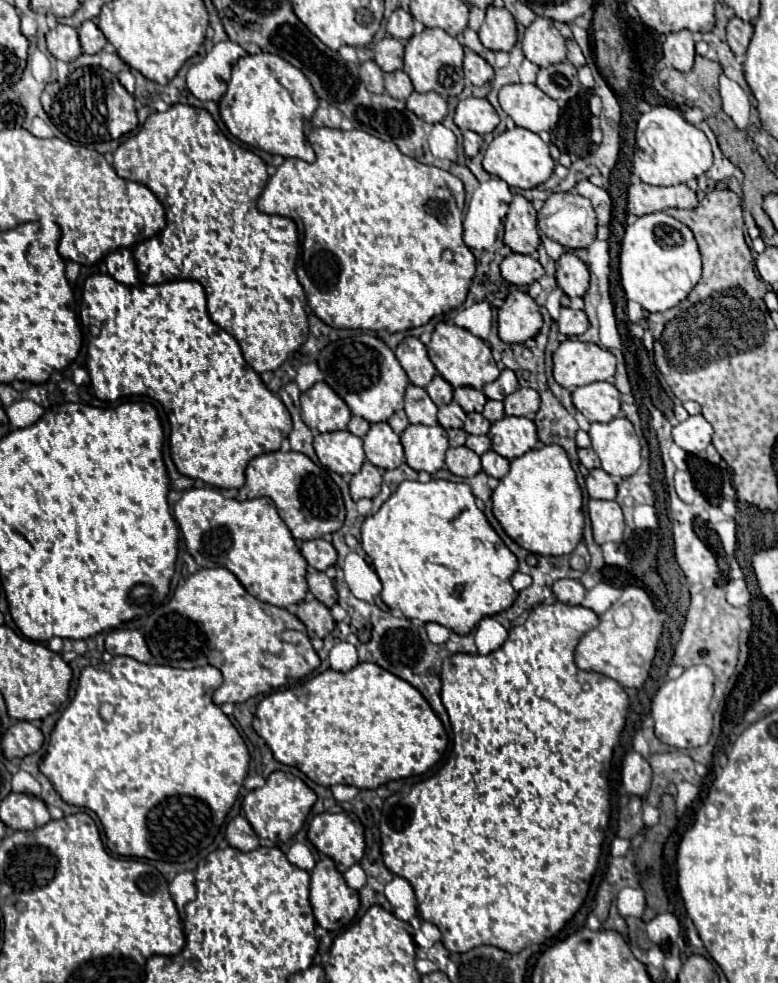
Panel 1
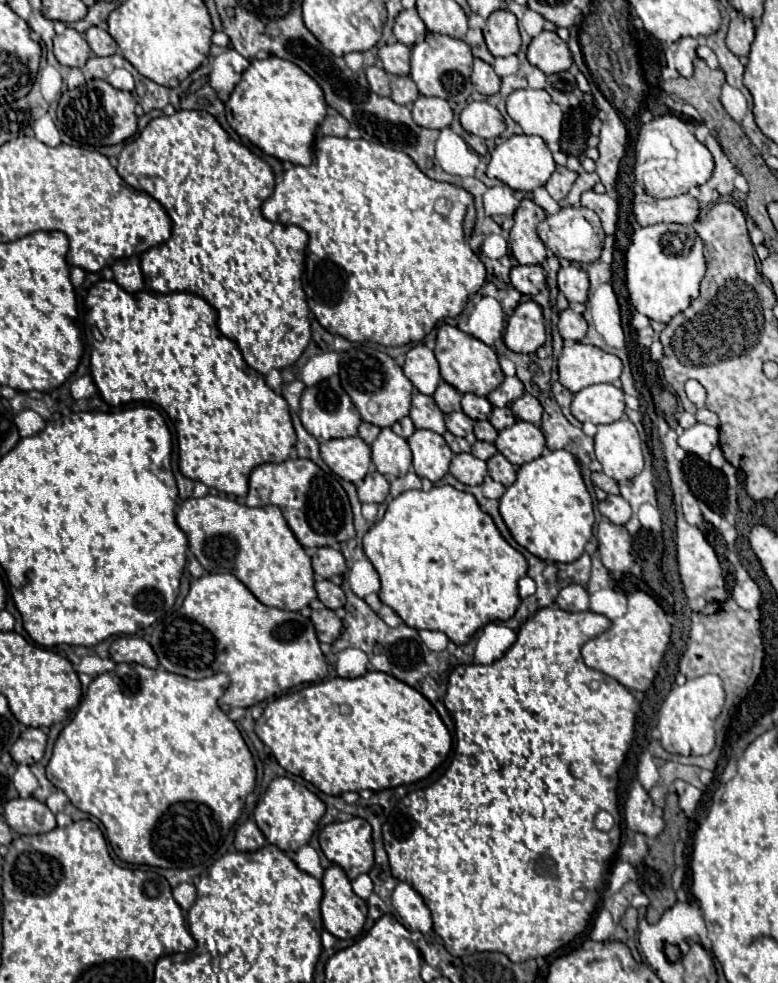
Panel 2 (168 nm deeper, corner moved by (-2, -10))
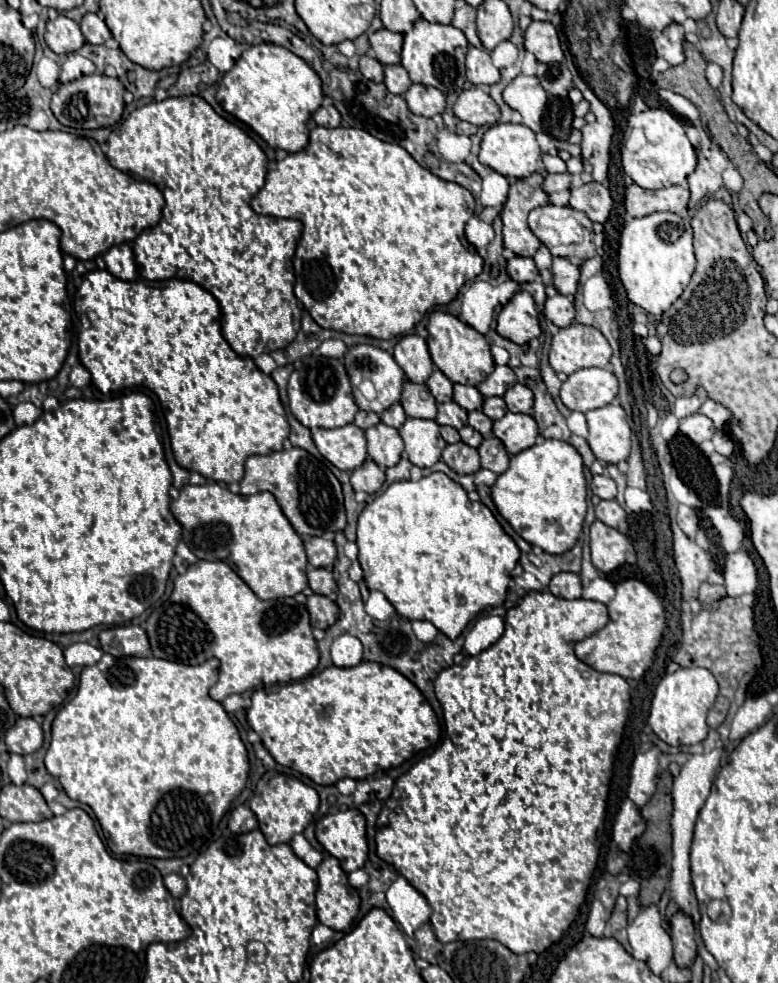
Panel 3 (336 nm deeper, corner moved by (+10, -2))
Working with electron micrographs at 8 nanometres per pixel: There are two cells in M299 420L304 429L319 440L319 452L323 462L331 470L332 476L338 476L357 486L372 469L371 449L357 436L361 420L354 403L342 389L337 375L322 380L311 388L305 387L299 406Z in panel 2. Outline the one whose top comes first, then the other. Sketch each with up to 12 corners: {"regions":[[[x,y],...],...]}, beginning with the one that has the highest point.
{"regions":[[[337,375],[300,399],[319,443],[357,435],[363,421]],[[357,435],[319,443],[332,476],[355,486],[372,469]]]}

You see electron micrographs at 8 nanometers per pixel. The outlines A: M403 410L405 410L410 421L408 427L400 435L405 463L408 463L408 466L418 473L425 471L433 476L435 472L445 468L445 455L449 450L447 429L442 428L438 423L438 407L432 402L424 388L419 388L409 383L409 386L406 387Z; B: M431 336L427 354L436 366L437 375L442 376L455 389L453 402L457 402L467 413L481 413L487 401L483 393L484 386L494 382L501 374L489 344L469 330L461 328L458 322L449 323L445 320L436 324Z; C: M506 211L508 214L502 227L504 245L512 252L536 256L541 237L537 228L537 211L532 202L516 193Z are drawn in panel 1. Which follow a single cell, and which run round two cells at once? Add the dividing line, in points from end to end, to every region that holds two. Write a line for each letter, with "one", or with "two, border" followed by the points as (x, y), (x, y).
A: two, border (410, 424), (424, 423), (426, 425), (438, 426)
B: two, border (455, 389), (461, 385), (470, 385), (482, 391)
C: one

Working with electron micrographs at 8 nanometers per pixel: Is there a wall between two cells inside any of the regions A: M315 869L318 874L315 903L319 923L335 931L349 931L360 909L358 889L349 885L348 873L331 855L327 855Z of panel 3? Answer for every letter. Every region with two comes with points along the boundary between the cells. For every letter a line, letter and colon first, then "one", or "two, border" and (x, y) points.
A: one

